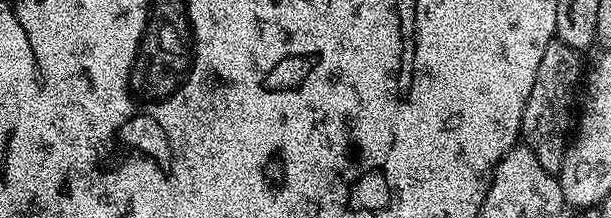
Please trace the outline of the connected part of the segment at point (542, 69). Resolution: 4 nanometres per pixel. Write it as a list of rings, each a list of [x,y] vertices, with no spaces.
[[[556,40],[547,44],[547,52],[543,52],[543,60],[539,60],[539,72],[535,72],[535,84],[531,84],[531,96],[527,96],[527,104],[523,108],[520,141],[531,152],[535,152],[535,160],[547,168],[547,172],[560,175],[565,159],[565,149],[571,141],[571,131],[575,126],[575,111],[579,106],[579,91],[583,86],[583,66],[581,70],[582,51],[571,48]]]

